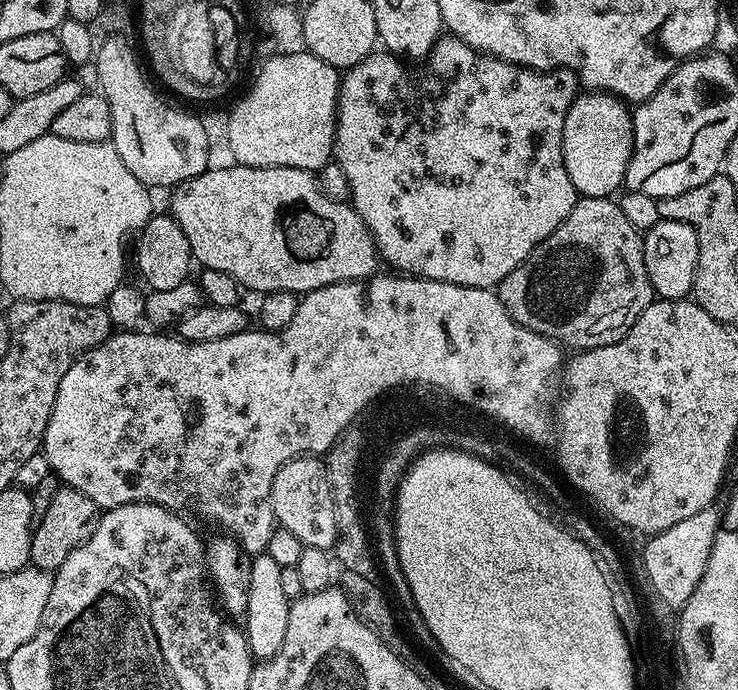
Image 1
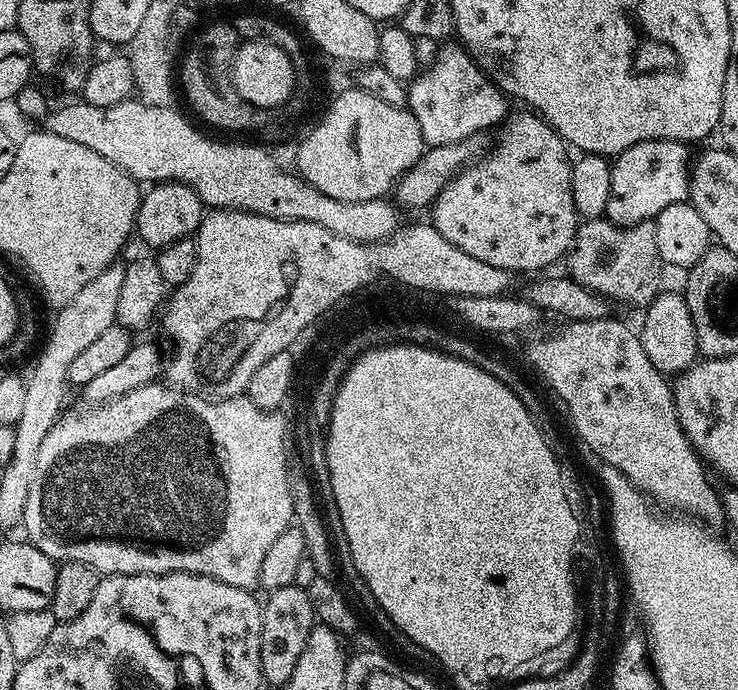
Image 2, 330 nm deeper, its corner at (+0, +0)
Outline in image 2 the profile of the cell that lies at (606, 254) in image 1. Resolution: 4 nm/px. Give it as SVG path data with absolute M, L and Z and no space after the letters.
M607 218L584 220L577 227L576 238L568 250L567 275L574 283L588 288L609 302L643 309L661 291L660 275L666 271L666 265L658 254L655 229L655 223L650 220L644 220L629 228L621 228Z

